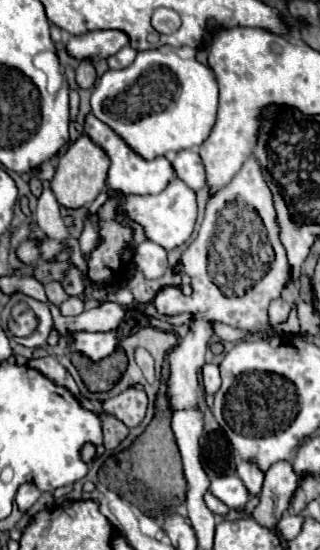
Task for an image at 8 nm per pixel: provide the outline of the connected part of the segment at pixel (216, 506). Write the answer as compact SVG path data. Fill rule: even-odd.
M210 491L204 495L204 501L206 501L208 509L210 509L210 511L212 511L216 517L224 517L224 515L230 511L230 509L228 509L228 507L226 507L226 505L224 505L220 499L216 499L216 497L214 497Z

